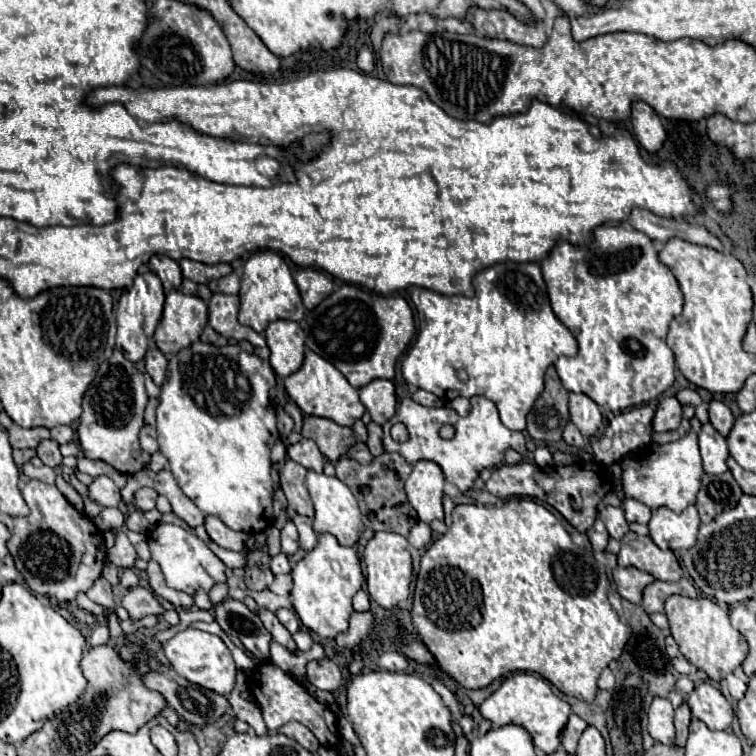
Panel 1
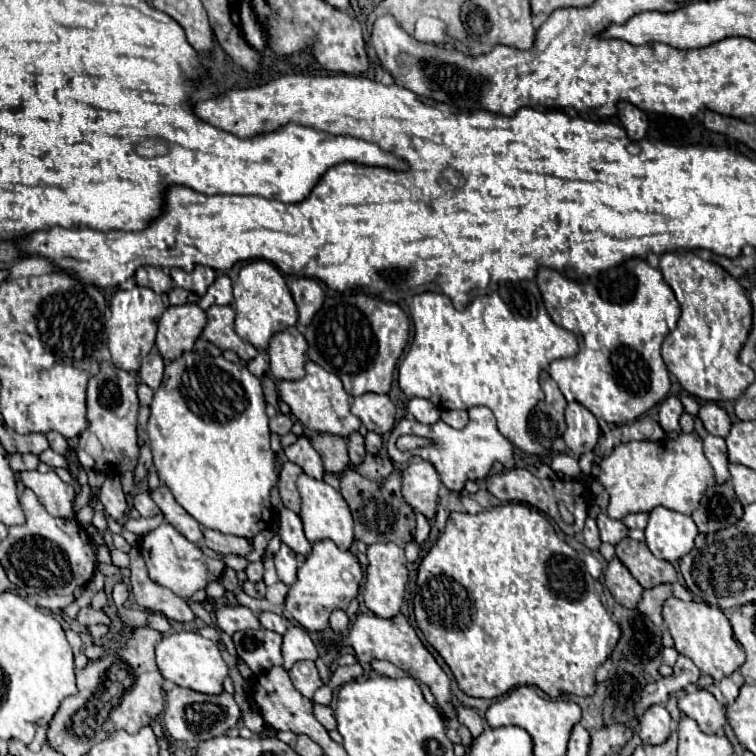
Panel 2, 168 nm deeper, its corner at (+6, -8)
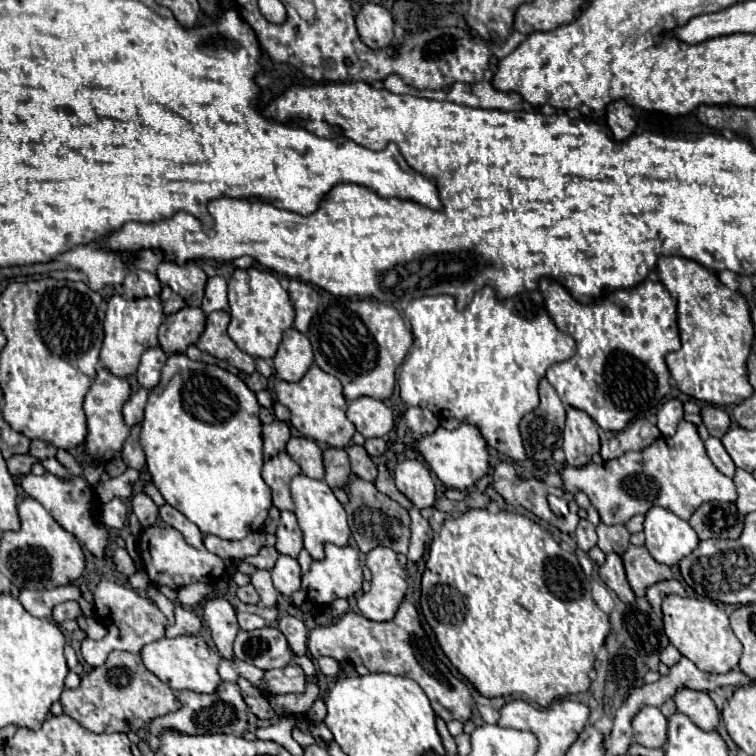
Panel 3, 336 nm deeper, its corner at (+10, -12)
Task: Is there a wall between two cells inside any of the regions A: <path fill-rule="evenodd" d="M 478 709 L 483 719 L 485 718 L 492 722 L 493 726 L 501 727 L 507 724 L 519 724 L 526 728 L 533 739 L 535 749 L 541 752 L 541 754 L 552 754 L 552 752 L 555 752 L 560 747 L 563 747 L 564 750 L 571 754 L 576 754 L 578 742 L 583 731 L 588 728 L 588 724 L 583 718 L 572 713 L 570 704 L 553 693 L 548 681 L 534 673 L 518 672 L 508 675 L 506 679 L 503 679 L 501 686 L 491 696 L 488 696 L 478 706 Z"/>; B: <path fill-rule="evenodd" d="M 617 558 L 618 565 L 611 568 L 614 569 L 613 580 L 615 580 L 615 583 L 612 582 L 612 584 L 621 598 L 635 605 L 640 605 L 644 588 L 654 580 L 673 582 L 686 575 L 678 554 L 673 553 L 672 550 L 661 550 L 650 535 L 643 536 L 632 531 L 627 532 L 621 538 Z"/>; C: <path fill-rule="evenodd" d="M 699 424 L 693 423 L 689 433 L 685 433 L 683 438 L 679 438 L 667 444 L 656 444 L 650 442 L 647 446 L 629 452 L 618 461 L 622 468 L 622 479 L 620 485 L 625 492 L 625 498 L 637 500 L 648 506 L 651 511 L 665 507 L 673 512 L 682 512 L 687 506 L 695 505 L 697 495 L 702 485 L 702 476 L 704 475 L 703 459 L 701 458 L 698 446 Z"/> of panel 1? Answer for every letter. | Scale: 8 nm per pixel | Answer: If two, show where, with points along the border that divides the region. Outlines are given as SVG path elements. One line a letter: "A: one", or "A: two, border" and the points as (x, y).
A: two, border (572, 713), (562, 729), (562, 746)
B: two, border (618, 565), (632, 565), (650, 573), (656, 579)
C: one

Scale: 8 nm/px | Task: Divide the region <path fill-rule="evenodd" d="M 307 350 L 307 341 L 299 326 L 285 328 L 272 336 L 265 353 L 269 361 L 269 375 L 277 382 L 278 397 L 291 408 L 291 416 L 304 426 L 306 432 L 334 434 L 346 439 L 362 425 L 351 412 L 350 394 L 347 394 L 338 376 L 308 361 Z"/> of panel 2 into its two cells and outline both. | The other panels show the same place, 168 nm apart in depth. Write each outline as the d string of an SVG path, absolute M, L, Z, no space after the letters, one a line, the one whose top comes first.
M299 326L285 328L277 332L265 349L268 357L269 375L274 381L299 380L305 376L307 341Z
M306 361L305 376L299 380L278 381L278 397L291 408L291 416L304 426L306 432L328 433L348 438L362 425L361 420L351 412L351 397L345 387L332 372L327 372L315 362Z

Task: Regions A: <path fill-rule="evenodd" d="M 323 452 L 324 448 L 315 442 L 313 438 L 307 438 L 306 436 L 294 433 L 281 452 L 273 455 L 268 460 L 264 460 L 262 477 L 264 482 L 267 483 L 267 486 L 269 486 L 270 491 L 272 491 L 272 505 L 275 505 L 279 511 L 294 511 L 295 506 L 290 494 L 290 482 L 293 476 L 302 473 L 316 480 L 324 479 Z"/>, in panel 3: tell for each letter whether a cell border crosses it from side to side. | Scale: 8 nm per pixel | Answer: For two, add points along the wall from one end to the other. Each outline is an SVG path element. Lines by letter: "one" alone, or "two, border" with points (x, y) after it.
A: two, border (283, 449), (293, 460), (302, 472)

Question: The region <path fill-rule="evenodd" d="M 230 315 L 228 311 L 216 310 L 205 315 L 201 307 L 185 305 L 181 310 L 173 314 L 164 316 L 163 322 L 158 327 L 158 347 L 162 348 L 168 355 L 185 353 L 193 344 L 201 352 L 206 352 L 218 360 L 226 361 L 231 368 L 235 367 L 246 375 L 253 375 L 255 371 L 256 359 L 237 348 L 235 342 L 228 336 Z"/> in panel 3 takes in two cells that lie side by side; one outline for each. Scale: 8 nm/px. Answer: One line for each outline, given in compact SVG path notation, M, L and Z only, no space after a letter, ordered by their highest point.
M187 305L178 312L165 315L158 327L158 347L168 355L185 353L205 330L206 318L201 307Z
M216 310L206 318L205 330L201 333L195 346L218 360L226 361L231 368L235 367L246 375L253 375L256 359L237 348L235 342L228 336L230 315L228 311Z

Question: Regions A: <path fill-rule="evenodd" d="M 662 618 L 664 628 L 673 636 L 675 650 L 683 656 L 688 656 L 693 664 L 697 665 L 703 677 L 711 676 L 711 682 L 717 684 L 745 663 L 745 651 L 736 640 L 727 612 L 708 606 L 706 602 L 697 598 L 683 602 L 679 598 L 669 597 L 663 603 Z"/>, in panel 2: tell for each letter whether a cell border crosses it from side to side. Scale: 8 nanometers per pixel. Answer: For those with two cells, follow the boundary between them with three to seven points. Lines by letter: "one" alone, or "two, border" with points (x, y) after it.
A: one

